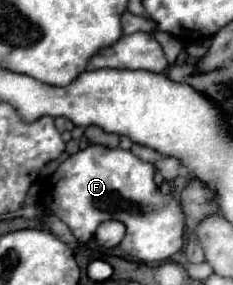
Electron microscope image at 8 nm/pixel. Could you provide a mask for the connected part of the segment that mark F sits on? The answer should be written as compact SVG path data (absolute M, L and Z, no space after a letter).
M88 145L70 155L52 175L48 209L72 229L80 245L92 239L100 223L116 219L126 227L126 235L120 243L124 253L145 264L166 261L184 245L184 211L172 193L158 195L152 173L154 165L138 159L132 151Z

